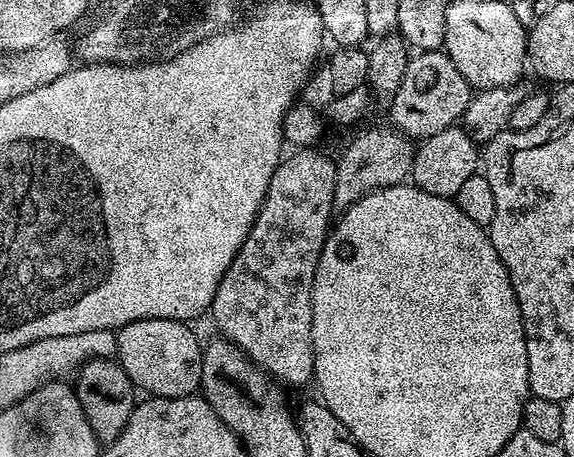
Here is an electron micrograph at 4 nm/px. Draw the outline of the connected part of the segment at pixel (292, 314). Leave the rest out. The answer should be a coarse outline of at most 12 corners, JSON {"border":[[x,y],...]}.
{"border":[[335,158],[278,162],[208,310],[283,386],[314,381]]}

